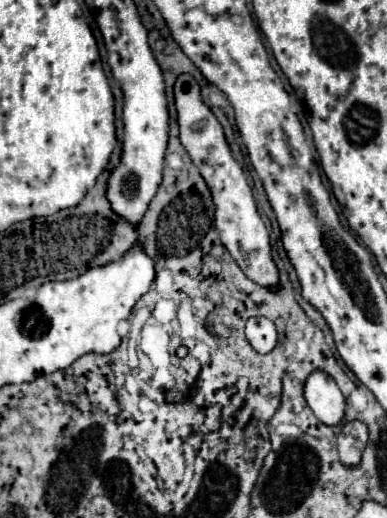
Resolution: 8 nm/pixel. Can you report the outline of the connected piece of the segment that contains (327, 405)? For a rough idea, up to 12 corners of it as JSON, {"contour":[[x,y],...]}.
{"contour":[[314,371],[304,397],[324,425],[344,419],[346,399],[334,379]]}

